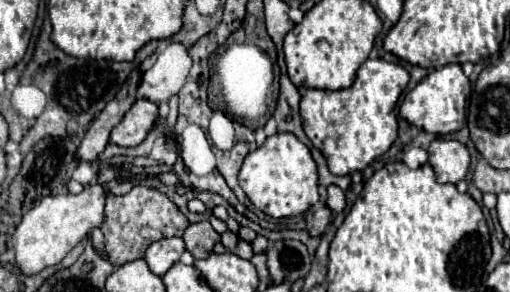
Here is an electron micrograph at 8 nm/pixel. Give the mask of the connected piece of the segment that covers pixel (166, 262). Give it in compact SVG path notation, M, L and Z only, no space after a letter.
M164 238L164 240L148 246L144 260L146 260L152 274L164 276L180 260L182 252L184 252L182 238Z

